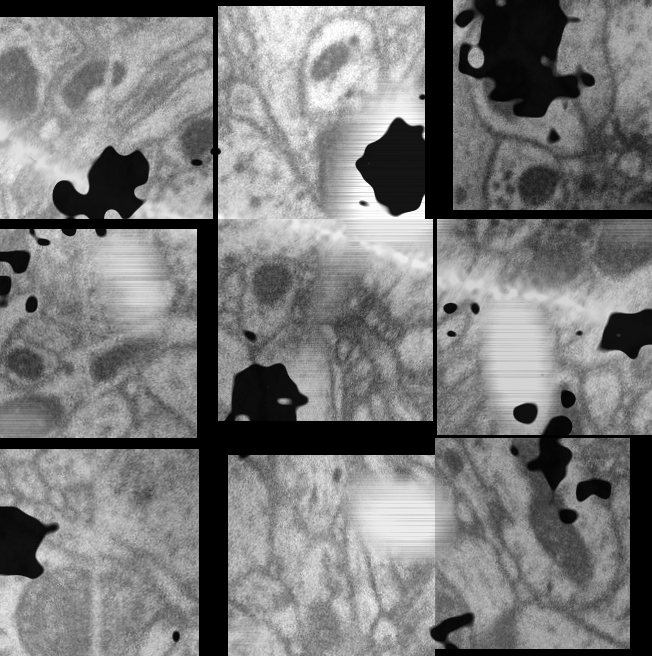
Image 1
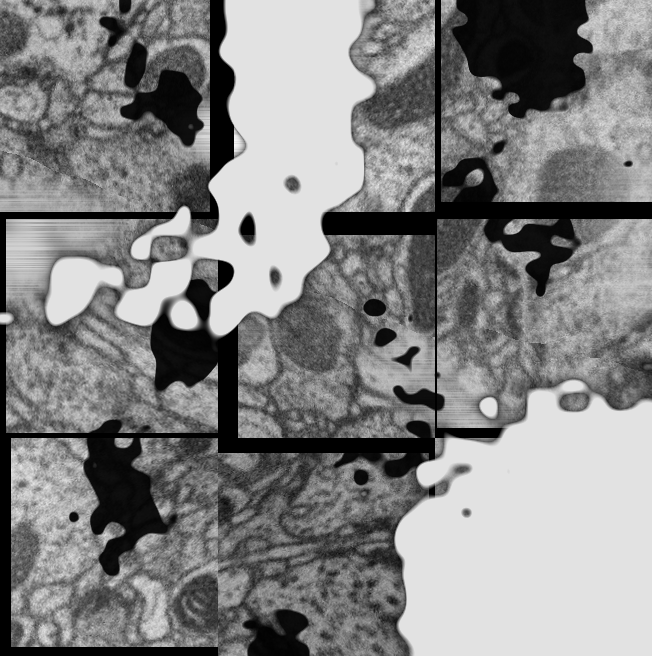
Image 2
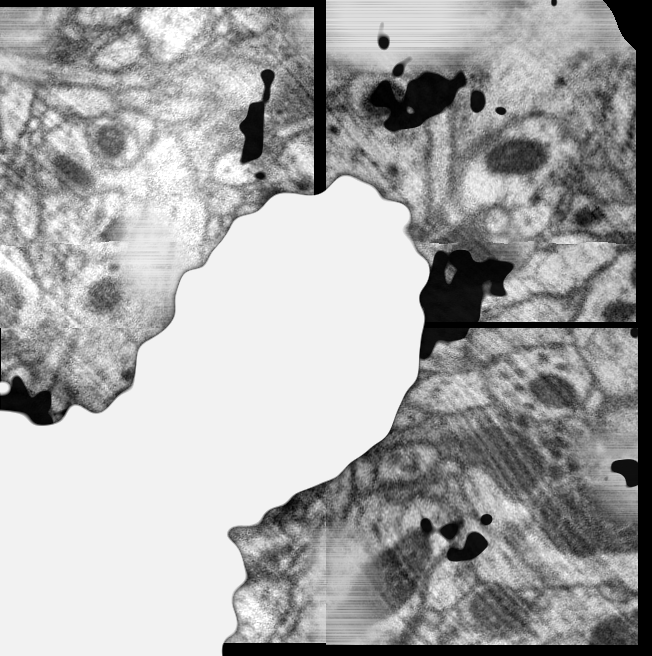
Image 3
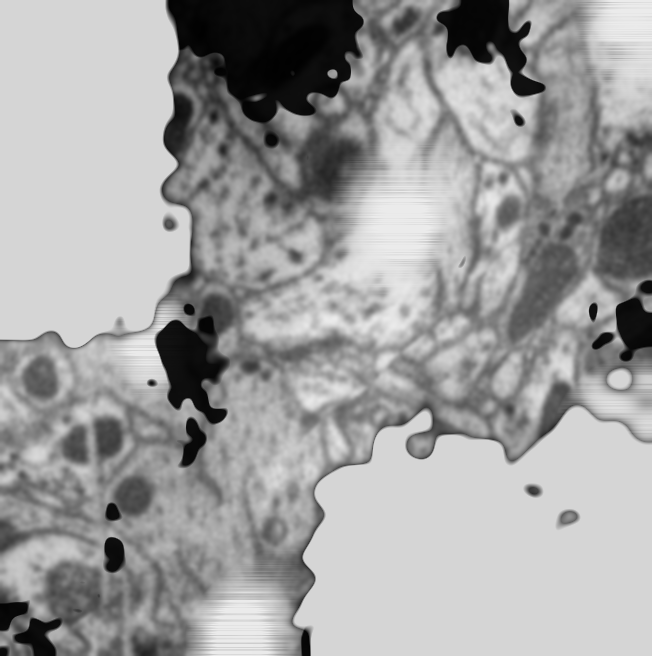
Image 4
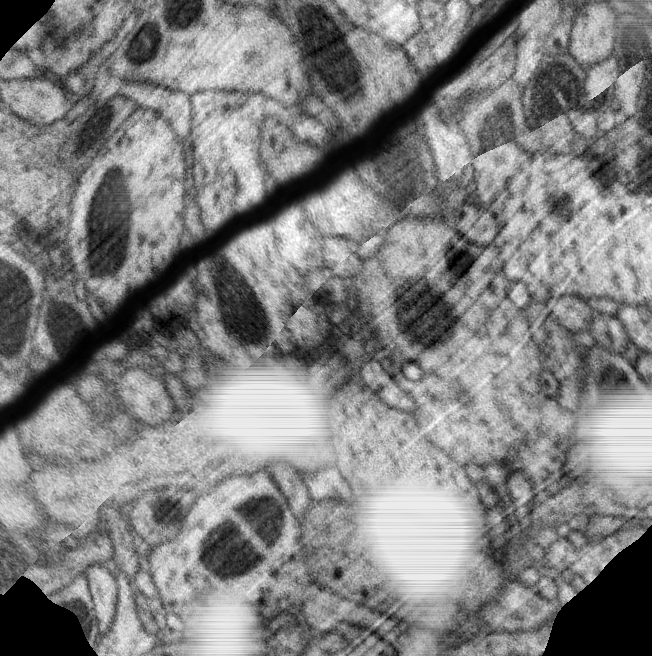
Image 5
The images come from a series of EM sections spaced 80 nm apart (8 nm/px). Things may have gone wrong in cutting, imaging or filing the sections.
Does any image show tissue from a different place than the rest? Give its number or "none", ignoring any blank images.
2

